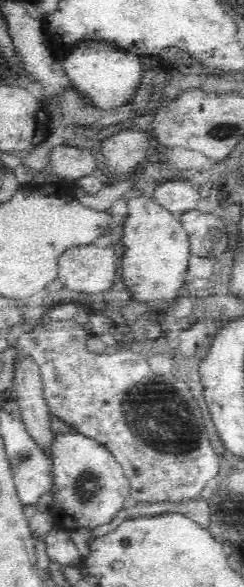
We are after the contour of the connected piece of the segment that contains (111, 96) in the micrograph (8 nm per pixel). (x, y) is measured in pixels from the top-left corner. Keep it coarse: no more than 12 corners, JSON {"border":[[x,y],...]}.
{"border":[[75,44],[61,63],[95,109],[127,107],[142,59],[112,44]]}

